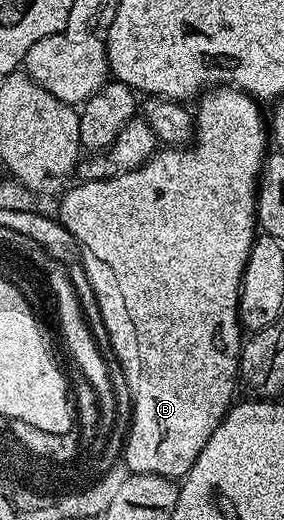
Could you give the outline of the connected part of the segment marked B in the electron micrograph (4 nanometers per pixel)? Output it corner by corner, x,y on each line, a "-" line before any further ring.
214,87
209,91
203,92
201,96
197,98
196,104
198,104
198,113
196,109
192,117
194,121
194,135
192,144
189,147
162,147
155,152
153,157
148,158
143,165
136,167
132,171
128,171
124,175
113,177
112,179
104,179
103,181
82,181
81,183
77,183
78,185
71,184
69,188
61,194
60,200
62,200
62,202
58,205
58,213
56,212
57,220
61,221
69,236
73,238
74,241
78,240
79,243
77,242
77,244
81,246
87,254
90,252
96,260
103,261
103,263
110,268
110,273
114,276
115,283
118,284
118,293
122,296
122,305
126,308
127,315
130,316
130,325
134,328
134,341
138,344
138,381
136,377
136,388
132,393
134,399
134,418
130,421
130,431
124,446
124,462
126,461
127,470
129,470
130,473
155,473
161,477
169,477
171,479
181,479
185,477
186,472
192,467
192,463
200,455
200,451
204,451
204,443
208,443
208,439
212,439
212,431
216,431
216,427
224,420
227,411
235,400
234,381
236,385
240,377
240,358
242,356
242,347
244,344
244,330
238,320
238,297
242,293
242,276
246,270
248,255
250,254
251,247
254,246
254,239
256,236
256,210
258,208
258,182
260,180
263,164
268,156
268,148
266,149
266,141
268,145
268,125
264,117
262,121
262,113
258,110
258,108
260,108
259,102
251,97
250,94
243,93
242,90
233,87

